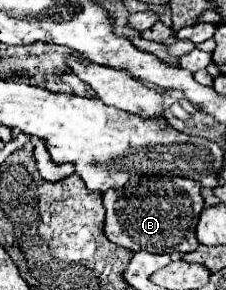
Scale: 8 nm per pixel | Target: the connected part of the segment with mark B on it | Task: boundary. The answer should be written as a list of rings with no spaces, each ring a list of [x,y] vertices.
[[[130,177],[120,189],[104,193],[106,221],[104,235],[130,251],[148,253],[190,253],[198,249],[196,225],[204,209],[202,187],[184,177]]]

